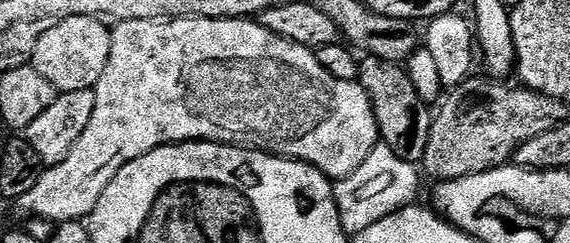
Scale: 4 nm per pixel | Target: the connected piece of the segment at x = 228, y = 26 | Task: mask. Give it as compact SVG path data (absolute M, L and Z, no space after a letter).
M182 17L176 21L134 21L133 23L121 23L111 29L111 46L109 47L109 63L105 63L105 71L101 71L101 79L97 79L94 87L95 102L93 103L93 119L89 119L89 127L85 127L85 131L81 131L81 139L77 139L77 143L73 143L73 151L69 151L69 155L65 155L65 159L61 159L61 163L44 168L41 179L37 179L37 187L33 187L33 191L28 191L26 195L21 195L17 198L17 205L27 217L44 217L56 223L64 221L78 221L87 219L94 214L97 207L97 199L101 199L101 191L105 191L105 187L109 187L109 183L113 179L113 175L117 175L117 171L121 171L121 167L125 167L125 163L129 163L133 159L137 159L141 155L145 155L154 149L160 149L163 145L178 145L188 141L217 141L220 145L238 145L244 149L259 149L263 153L271 153L274 157L287 157L291 161L304 161L307 165L317 167L326 177L338 179L340 177L348 177L353 171L357 171L357 167L361 167L361 163L365 163L365 159L369 159L369 155L373 151L375 145L380 144L379 128L377 127L377 119L373 115L373 107L369 103L369 95L359 86L358 81L346 81L345 79L333 79L333 75L329 75L329 71L325 71L325 67L321 67L321 63L317 59L315 50L306 49L297 43L293 43L284 37L273 35L266 29L264 25L260 25L255 19L240 19L237 21L226 21L225 19L201 19L200 17Z

